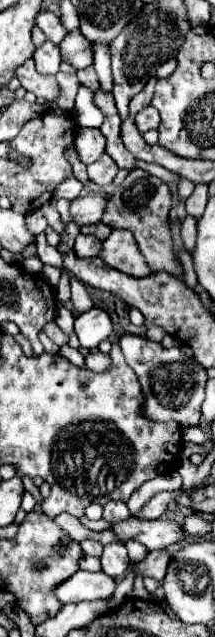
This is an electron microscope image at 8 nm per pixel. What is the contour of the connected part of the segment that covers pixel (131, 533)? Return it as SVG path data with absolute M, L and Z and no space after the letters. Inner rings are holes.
M129 517L127 521L115 523L115 533L121 537L121 541L127 539L139 539L149 551L165 549L169 545L177 545L185 541L183 527L169 519L155 519L155 521L143 521Z

